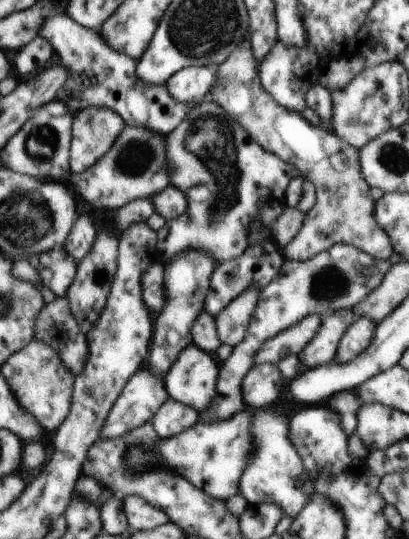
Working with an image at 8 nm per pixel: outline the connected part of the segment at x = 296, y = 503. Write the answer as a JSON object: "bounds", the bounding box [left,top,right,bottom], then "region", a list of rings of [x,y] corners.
{"bounds":[239,406,314,516],"region":[[[271,406],[254,412],[252,434],[258,446],[252,452],[254,456],[248,462],[248,468],[242,472],[239,494],[244,496],[249,505],[268,502],[268,504],[282,506],[284,514],[296,516],[302,512],[302,506],[310,502],[314,483],[310,480],[296,448],[292,446],[288,438],[288,424],[290,424],[290,419],[286,418],[282,412],[273,410]]]}

